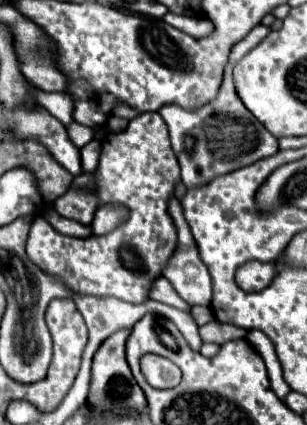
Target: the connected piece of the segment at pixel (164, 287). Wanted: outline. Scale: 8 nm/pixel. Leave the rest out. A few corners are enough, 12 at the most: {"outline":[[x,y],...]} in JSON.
{"outline":[[164,276],[154,280],[148,298],[190,310]]}

